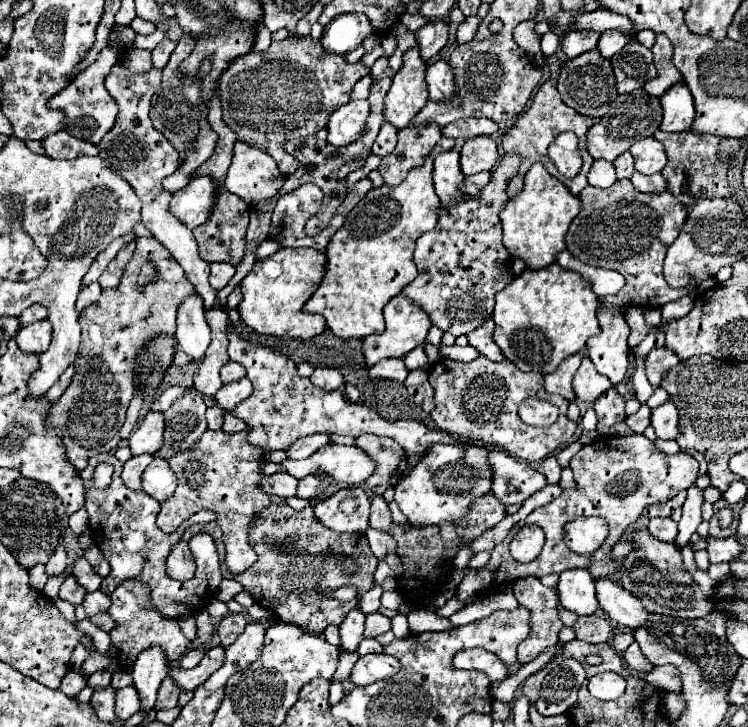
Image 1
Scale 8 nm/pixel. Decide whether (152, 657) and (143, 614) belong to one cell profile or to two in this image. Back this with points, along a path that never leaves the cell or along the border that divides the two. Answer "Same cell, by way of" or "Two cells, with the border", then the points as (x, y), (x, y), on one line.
Two cells, with the border (128, 672), (129, 668), (137, 661), (139, 654), (143, 650), (147, 650), (148, 647), (160, 646), (160, 649), (163, 649), (165, 653), (169, 666)

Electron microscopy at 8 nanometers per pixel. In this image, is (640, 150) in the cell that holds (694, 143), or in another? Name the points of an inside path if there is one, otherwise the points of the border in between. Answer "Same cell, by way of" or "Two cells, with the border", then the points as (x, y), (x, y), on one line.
Two cells, with the border (653, 137), (656, 138), (659, 142), (661, 142), (661, 144), (663, 144), (665, 152), (667, 153), (667, 165), (663, 168), (663, 171), (661, 173)

